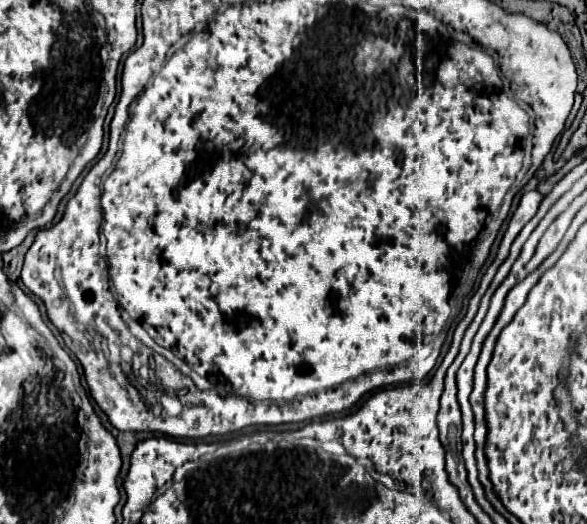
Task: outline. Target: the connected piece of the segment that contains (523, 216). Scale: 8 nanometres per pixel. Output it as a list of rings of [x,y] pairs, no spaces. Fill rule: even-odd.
[[[529,191],[529,193],[525,193],[521,197],[521,203],[519,203],[517,211],[513,213],[513,217],[509,221],[509,227],[507,227],[507,231],[503,235],[503,241],[499,245],[499,253],[495,257],[495,263],[503,263],[507,259],[513,239],[519,235],[519,231],[525,227],[525,223],[529,223],[529,219],[537,213],[543,199],[545,199],[545,195],[541,195],[539,191]]]

